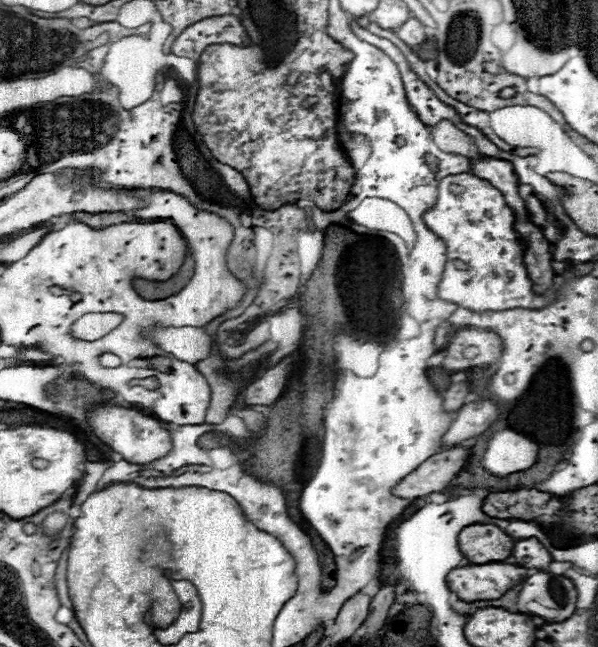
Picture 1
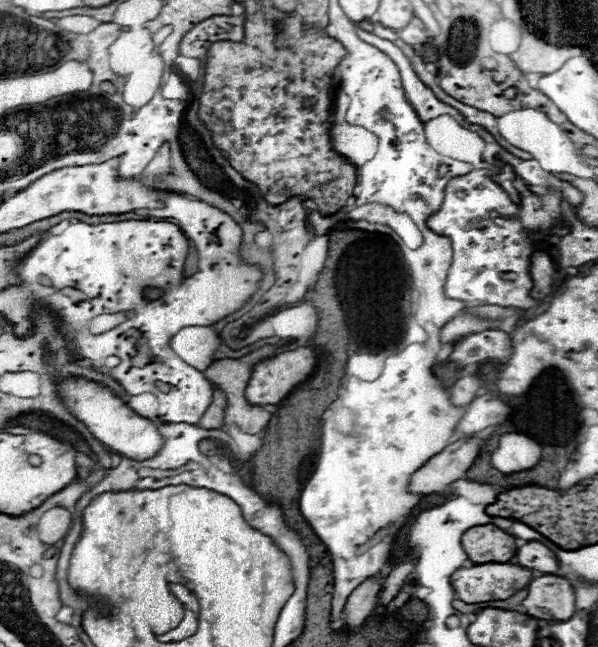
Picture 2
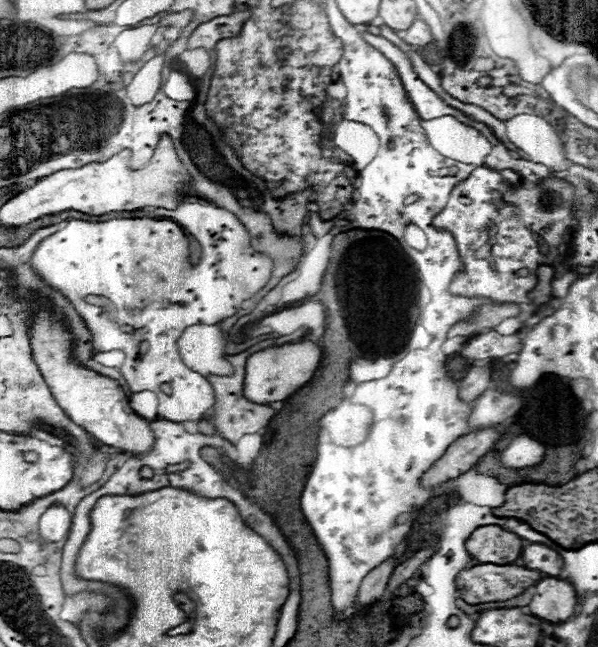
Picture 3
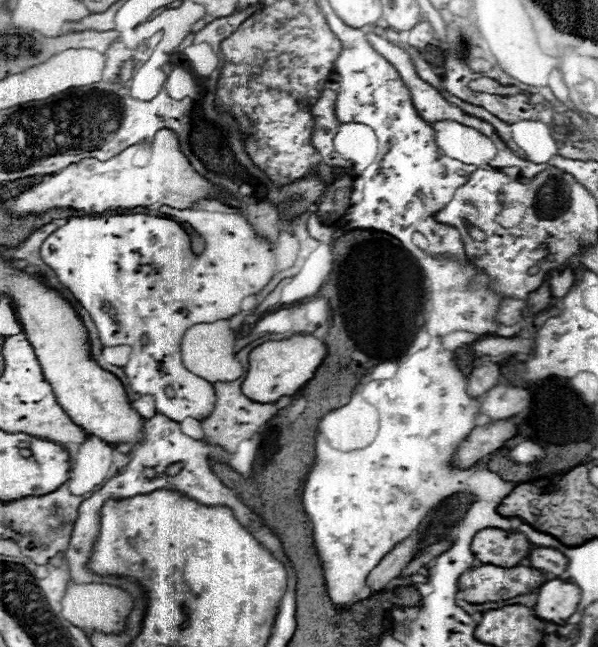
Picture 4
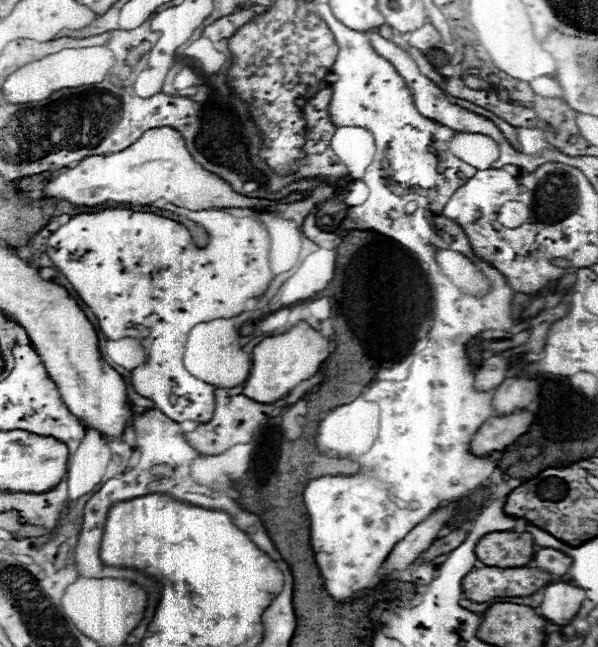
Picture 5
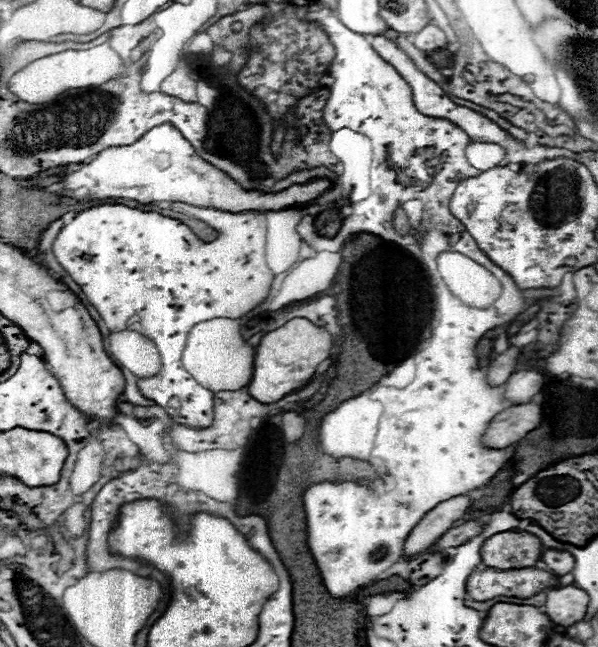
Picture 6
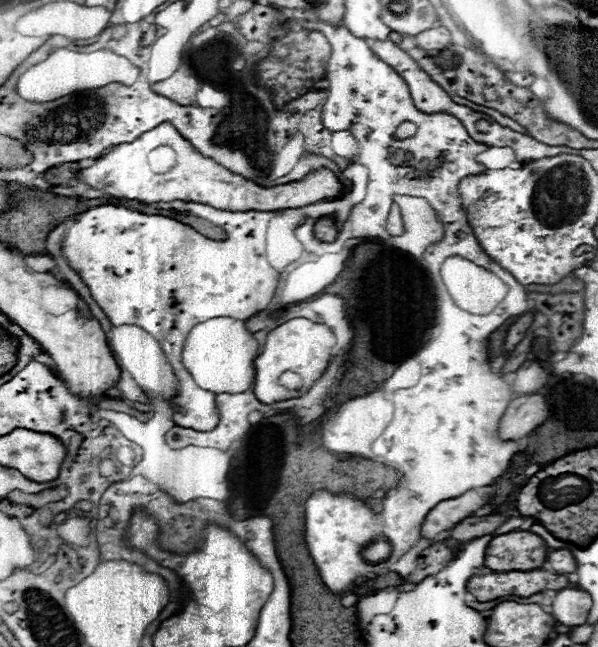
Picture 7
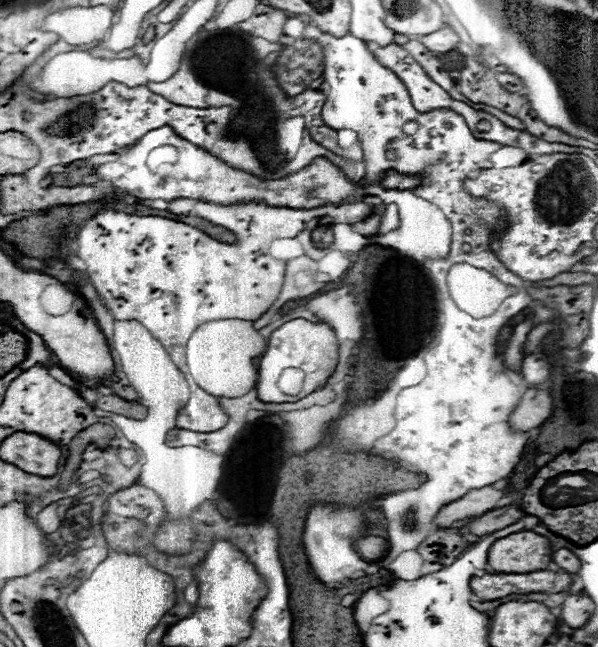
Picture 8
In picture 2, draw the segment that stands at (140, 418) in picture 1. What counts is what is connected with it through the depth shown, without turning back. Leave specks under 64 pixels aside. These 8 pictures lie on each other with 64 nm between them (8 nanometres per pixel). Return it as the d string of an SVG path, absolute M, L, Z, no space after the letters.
M84 378L80 380L68 380L60 386L62 398L68 404L68 408L78 416L78 420L82 420L88 430L106 446L114 448L116 452L120 452L124 458L128 460L148 460L154 458L162 446L164 446L164 438L158 432L158 426L136 414L132 408L128 408L128 404L124 404L118 396L114 396L108 388L96 384L96 382L88 382Z

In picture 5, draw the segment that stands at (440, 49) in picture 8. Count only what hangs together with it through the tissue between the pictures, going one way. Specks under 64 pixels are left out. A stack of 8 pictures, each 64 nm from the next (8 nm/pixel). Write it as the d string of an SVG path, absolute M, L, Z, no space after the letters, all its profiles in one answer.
M424 24L422 28L416 28L408 34L408 44L418 50L430 50L440 42L440 34L432 24Z

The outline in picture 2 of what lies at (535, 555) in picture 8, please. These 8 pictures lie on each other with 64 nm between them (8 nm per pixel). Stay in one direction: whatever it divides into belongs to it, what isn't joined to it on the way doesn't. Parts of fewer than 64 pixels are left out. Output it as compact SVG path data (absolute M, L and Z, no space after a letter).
M494 524L472 526L462 536L462 548L474 564L508 562L516 556L516 538Z

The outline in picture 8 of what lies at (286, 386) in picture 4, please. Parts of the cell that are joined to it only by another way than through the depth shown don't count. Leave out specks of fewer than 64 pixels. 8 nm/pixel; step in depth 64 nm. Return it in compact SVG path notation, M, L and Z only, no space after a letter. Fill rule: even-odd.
M304 318L290 320L290 322L282 324L280 328L276 328L268 338L266 350L264 350L262 358L258 360L256 392L262 402L274 402L274 404L296 402L296 400L308 396L310 392L314 392L316 388L320 388L328 380L332 370L336 368L336 362L338 362L338 340L336 340L334 330L328 324L310 322ZM284 368L300 368L304 372L304 388L298 396L288 396L284 392L280 392L280 388L276 386L278 376L282 374Z

